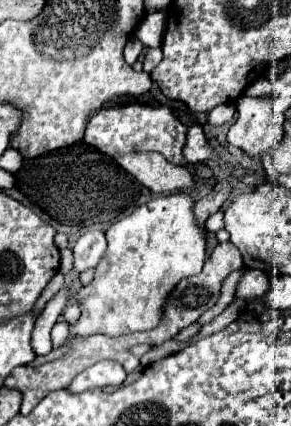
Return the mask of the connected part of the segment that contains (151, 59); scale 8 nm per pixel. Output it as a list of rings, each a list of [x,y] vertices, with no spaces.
[[[151,48],[147,54],[145,54],[145,62],[143,62],[143,70],[149,74],[157,64],[161,62],[161,48]]]

